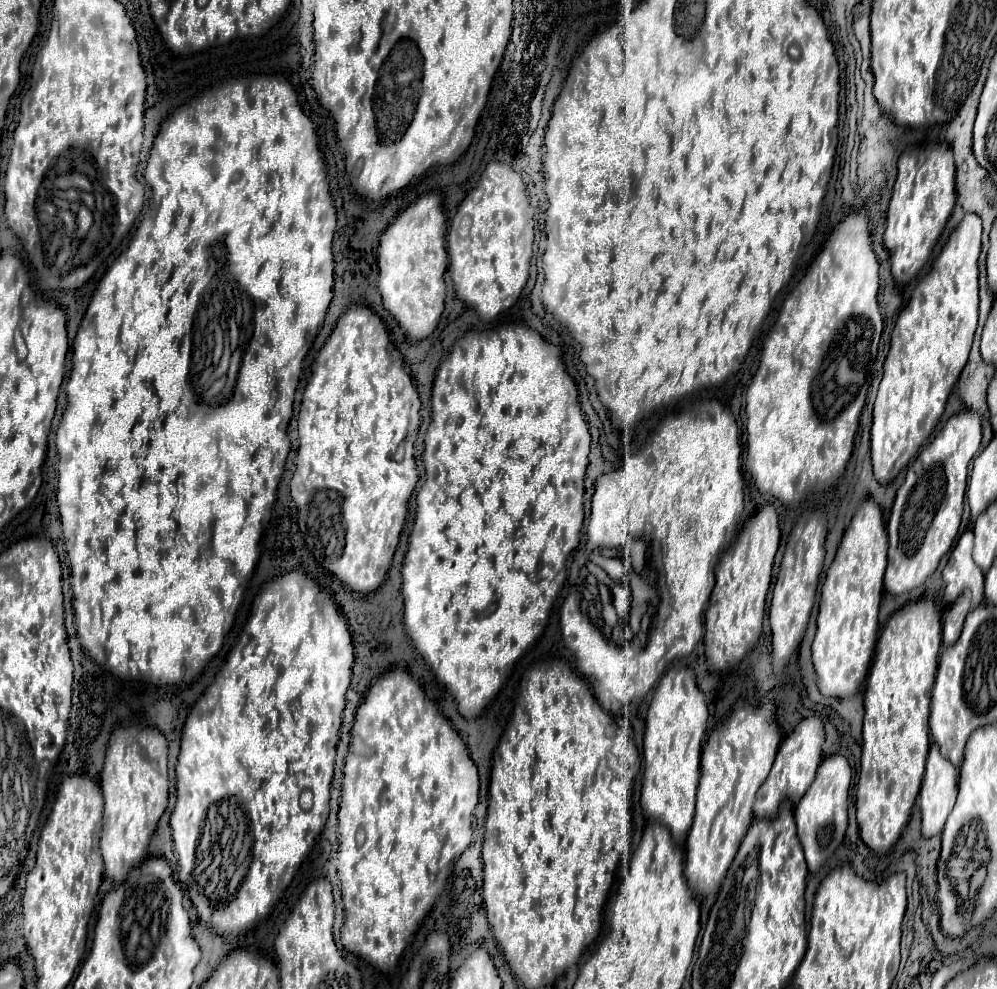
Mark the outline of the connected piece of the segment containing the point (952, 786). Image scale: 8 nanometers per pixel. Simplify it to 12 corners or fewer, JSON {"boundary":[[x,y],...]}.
{"boundary":[[931,745],[919,793],[923,837],[941,835],[957,769]]}

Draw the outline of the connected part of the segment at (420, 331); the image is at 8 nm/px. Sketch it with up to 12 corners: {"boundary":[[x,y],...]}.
{"boundary":[[439,195],[381,235],[379,291],[411,343],[445,309]]}

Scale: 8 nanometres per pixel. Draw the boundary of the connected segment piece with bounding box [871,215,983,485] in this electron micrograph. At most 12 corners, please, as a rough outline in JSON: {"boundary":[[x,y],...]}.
{"boundary":[[979,215],[895,323],[871,427],[889,485],[933,433],[979,317]]}

